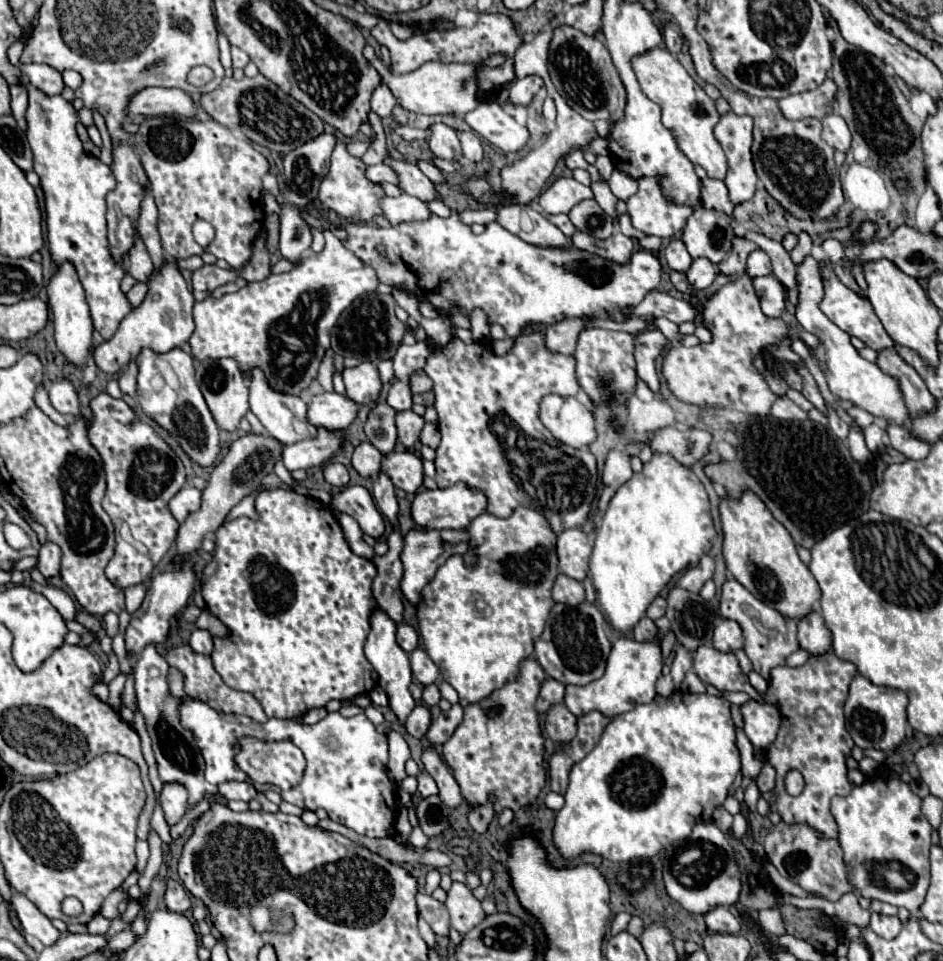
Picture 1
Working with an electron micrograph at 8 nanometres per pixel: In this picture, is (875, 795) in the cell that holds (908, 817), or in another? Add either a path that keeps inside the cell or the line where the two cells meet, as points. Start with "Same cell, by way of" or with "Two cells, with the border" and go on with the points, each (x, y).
Same cell, by way of (889, 809)

